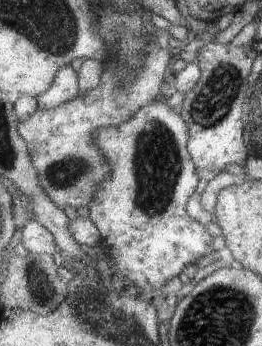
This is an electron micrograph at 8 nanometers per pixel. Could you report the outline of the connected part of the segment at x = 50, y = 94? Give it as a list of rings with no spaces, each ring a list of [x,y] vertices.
[[[68,65],[58,71],[53,85],[37,99],[40,108],[53,109],[75,99],[78,95],[78,73]]]

